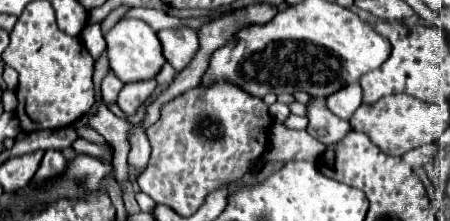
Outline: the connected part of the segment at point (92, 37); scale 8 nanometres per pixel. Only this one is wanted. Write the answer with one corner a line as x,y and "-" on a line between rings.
101,22
86,25
84,28
86,29
82,30
81,38
96,63
106,48
106,42
101,31

